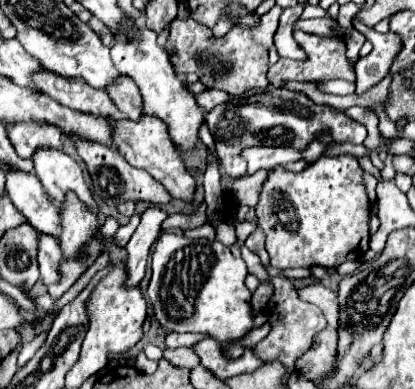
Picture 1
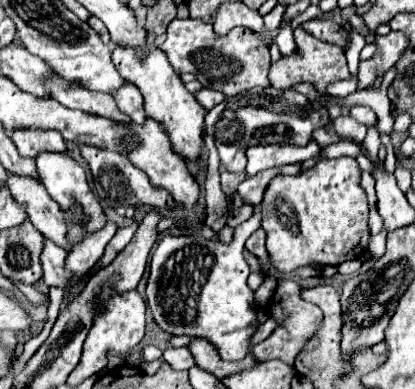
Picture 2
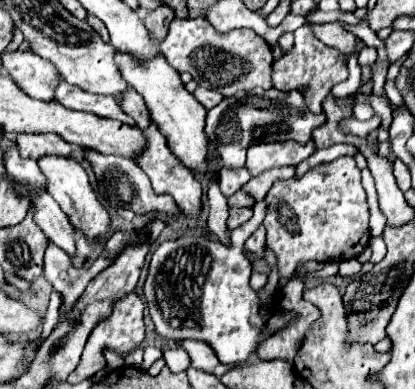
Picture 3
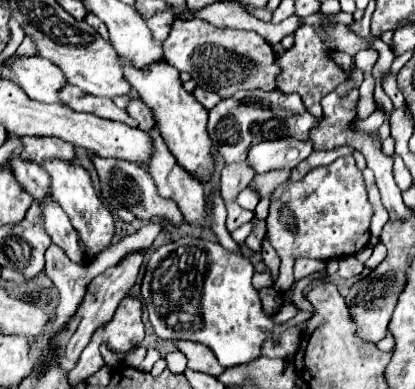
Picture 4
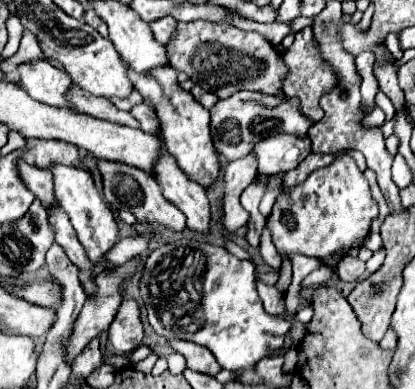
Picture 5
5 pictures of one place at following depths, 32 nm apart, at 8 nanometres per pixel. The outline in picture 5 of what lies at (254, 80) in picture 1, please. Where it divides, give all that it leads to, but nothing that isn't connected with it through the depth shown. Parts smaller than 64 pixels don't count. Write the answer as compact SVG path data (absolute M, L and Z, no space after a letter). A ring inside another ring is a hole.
M196 20L178 24L178 30L166 48L172 68L184 72L188 80L214 92L218 98L228 98L230 90L252 90L280 96L282 82L288 76L288 68L276 46L258 32L244 32L228 22Z

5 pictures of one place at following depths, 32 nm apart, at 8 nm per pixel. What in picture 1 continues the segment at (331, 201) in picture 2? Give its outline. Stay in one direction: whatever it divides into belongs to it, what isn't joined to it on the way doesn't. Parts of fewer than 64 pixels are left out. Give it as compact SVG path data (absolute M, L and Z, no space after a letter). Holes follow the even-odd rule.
M320 156L298 174L286 172L282 166L272 170L262 186L256 216L266 234L266 250L274 268L336 268L368 250L370 202L362 182L362 170L352 170L352 164L358 164L354 156Z

